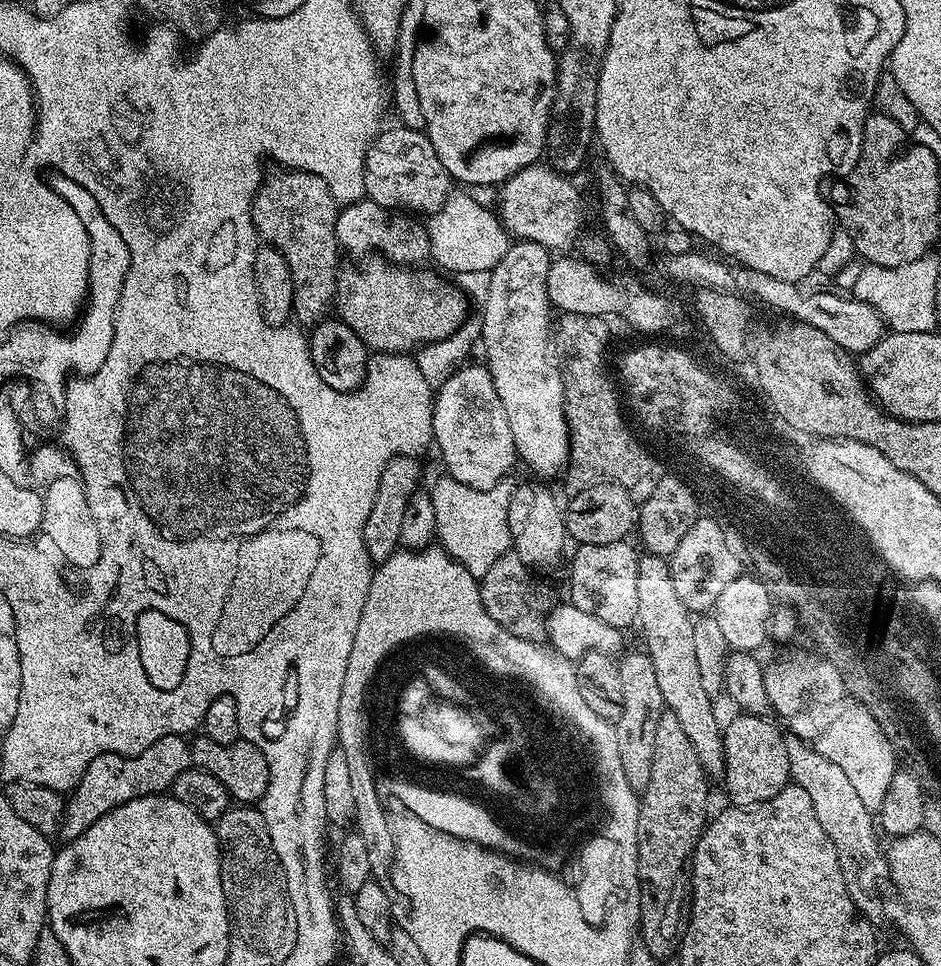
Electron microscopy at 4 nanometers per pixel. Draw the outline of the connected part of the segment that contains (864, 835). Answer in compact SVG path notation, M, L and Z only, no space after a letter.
M789 735L786 739L786 758L790 758L791 783L806 790L810 802L814 802L814 814L818 814L818 823L822 825L822 830L826 830L826 838L834 842L842 878L850 898L856 904L857 912L872 918L880 908L880 891L884 887L887 889L890 884L888 857L882 844L880 848L881 837L874 823L873 809L864 805L862 798L858 798L849 776L809 741Z

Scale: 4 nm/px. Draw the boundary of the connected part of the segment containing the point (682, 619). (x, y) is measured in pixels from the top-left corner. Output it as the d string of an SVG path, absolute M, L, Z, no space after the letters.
M641 555L638 562L638 614L636 624L644 635L643 647L654 666L654 678L662 689L665 705L682 722L686 738L698 750L698 762L709 778L724 775L724 738L721 721L716 721L704 676L700 673L700 652L696 649L696 624L693 613L682 606L682 598L674 590L674 578L663 556Z

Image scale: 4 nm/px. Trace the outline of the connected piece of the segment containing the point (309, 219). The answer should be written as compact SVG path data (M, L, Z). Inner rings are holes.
M276 171L280 172L274 173L273 176L265 175L260 181L260 188L256 191L256 197L252 199L252 221L259 239L265 245L277 248L282 254L282 258L286 258L286 266L290 266L292 316L295 319L300 319L301 325L315 326L329 315L336 295L336 277L338 275L336 214L338 201L334 198L330 186L326 186L326 182L322 182L322 178L318 178L313 172Z

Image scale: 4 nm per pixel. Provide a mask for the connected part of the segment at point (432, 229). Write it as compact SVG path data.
M458 191L448 200L437 213L429 215L426 220L428 241L432 247L431 259L436 259L435 267L448 272L481 272L487 274L492 267L506 254L510 237L499 215L492 212L484 204L479 204L472 196Z

